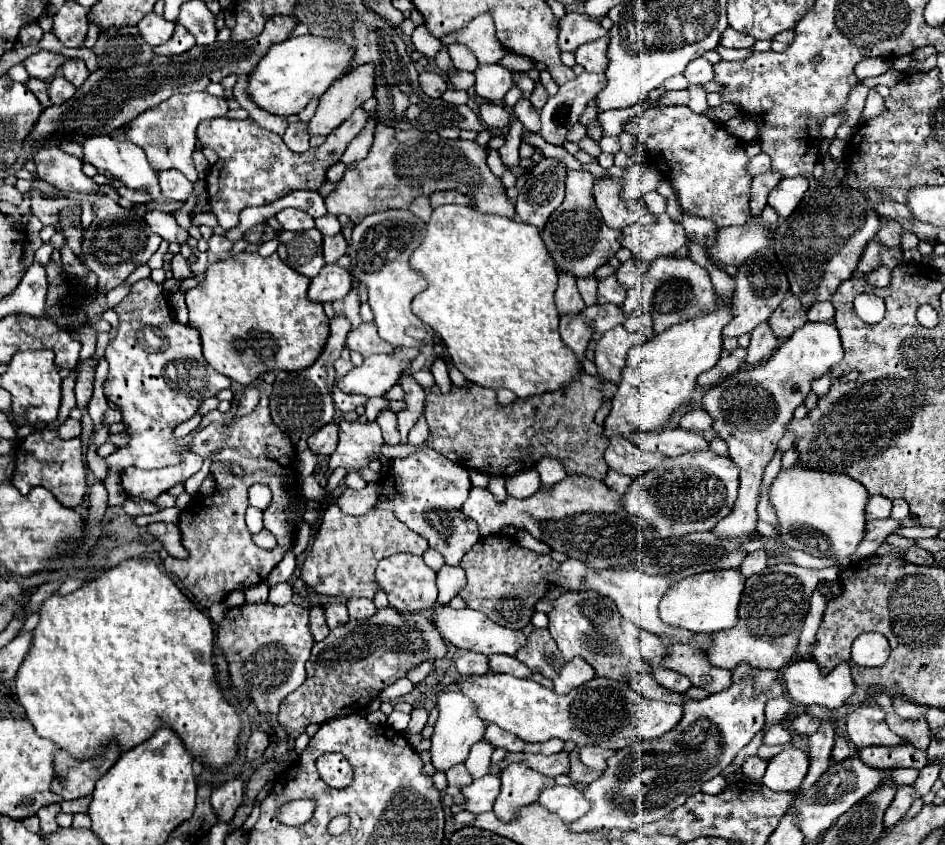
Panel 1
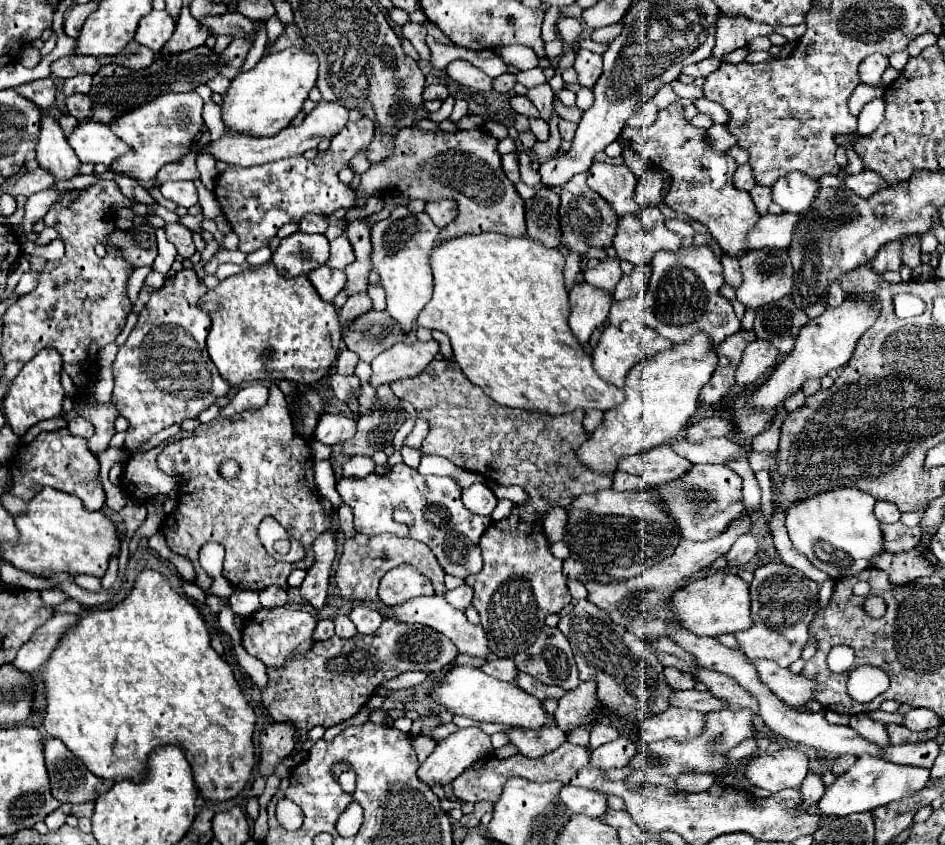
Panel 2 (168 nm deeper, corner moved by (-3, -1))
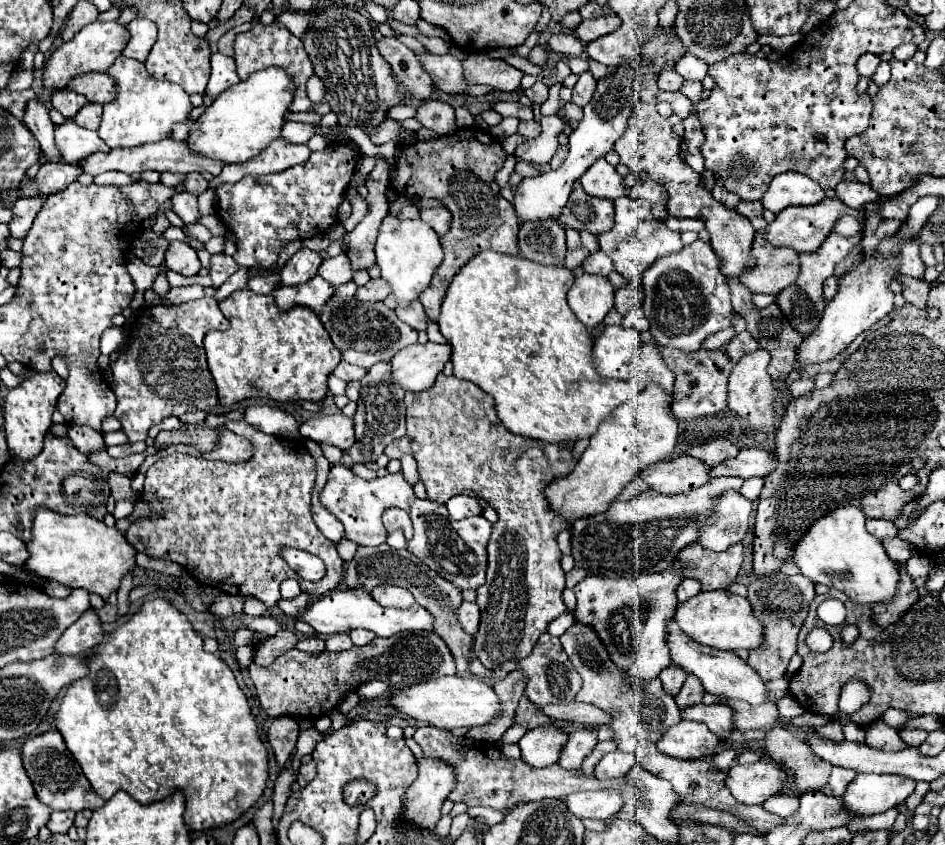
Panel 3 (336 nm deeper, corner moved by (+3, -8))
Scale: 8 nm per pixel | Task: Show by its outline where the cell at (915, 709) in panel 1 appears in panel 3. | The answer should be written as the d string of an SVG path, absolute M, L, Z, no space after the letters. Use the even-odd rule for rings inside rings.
M900 730L900 738L908 746L920 746L926 740L926 736L928 736L926 730Z

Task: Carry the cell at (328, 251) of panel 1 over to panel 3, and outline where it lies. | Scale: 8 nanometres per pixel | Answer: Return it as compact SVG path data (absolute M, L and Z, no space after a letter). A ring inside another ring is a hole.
M342 252L334 258L328 258L322 262L322 266L318 268L318 274L324 276L330 284L338 286L338 284L346 284L352 280L352 270L350 270L350 260L348 256Z

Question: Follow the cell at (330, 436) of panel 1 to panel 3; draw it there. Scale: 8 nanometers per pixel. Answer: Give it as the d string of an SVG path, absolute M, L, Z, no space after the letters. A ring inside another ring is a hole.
M332 414L332 416L320 416L310 418L300 426L300 434L308 440L314 440L318 444L332 444L340 450L348 450L354 444L354 426L352 418L344 414Z

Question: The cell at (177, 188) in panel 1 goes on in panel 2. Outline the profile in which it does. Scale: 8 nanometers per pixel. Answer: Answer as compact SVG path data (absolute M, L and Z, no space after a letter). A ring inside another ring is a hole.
M166 181L160 185L160 191L166 199L190 209L198 203L198 191L192 181Z

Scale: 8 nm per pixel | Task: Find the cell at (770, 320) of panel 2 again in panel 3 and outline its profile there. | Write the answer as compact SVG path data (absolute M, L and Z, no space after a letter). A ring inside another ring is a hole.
M728 278L728 286L730 286L730 294L732 294L732 306L736 312L740 312L746 322L748 322L748 332L754 336L754 340L758 340L758 344L770 352L772 360L770 360L770 366L768 366L768 372L772 376L772 380L786 380L788 374L794 370L796 366L796 350L798 350L798 344L802 344L804 336L800 336L800 332L794 332L794 328L790 326L790 322L786 320L786 316L782 316L782 310L778 308L778 304L770 304L768 308L754 308L750 304L750 298L746 300L746 296L750 296L750 292L736 280L736 278Z

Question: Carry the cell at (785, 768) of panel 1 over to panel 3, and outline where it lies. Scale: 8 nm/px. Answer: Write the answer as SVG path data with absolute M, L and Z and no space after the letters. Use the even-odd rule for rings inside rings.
M758 760L754 764L734 764L728 770L726 786L744 804L762 804L788 786L788 776L778 764Z

